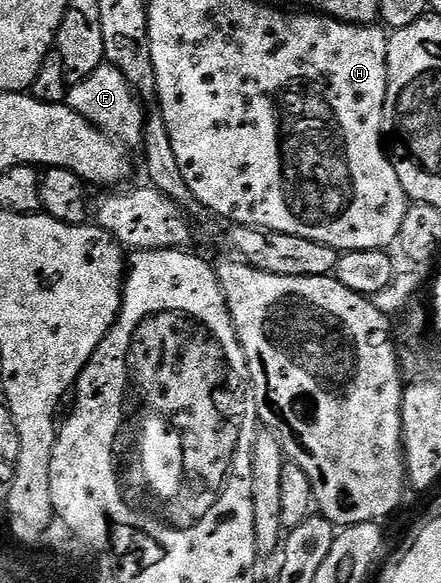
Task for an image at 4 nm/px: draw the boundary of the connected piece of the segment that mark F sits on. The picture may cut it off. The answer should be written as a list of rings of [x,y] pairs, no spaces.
[[[102,65],[87,78],[74,82],[70,86],[67,105],[75,113],[79,113],[88,123],[104,131],[114,140],[120,141],[126,148],[140,148],[145,137],[146,108],[133,86],[119,73],[119,69]]]

